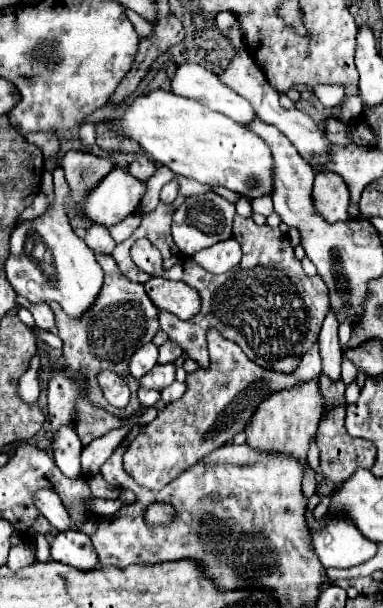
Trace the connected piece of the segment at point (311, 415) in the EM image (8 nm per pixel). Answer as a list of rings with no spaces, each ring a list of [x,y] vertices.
[[[316,379],[308,383],[300,383],[294,389],[270,395],[268,399],[264,399],[264,403],[260,403],[260,407],[256,409],[256,415],[252,417],[252,423],[246,427],[246,445],[256,451],[288,453],[302,465],[306,475],[310,471],[306,453],[308,453],[310,441],[316,435],[320,417],[322,417],[322,395]]]

